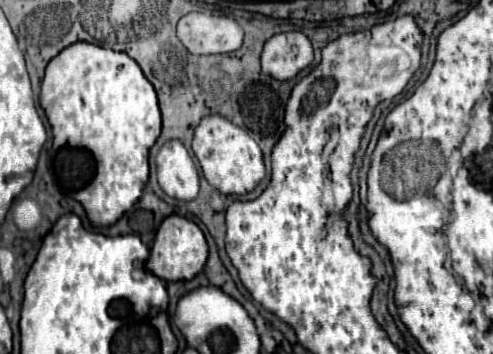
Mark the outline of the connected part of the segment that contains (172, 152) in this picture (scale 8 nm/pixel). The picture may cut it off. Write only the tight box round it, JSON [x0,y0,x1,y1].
[157,140,199,200]

